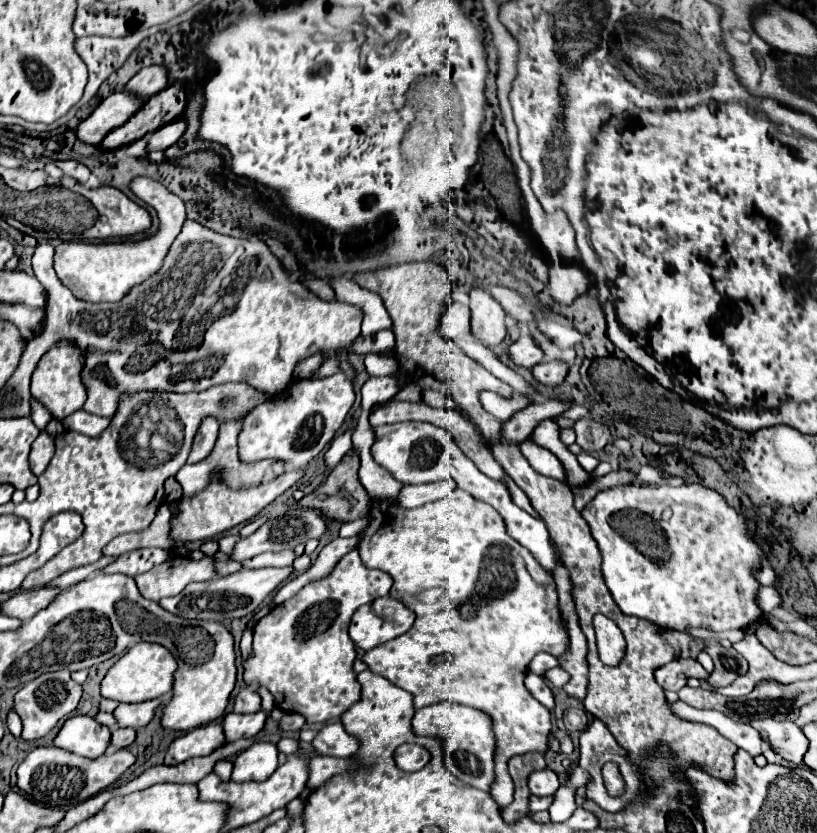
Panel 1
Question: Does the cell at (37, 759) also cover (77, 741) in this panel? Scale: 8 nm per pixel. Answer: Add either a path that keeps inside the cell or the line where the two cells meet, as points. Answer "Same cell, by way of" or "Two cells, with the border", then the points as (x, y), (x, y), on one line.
Two cells, with the border (53, 745), (68, 750), (68, 752), (73, 752), (76, 756), (91, 759), (99, 758), (102, 754), (109, 751)

